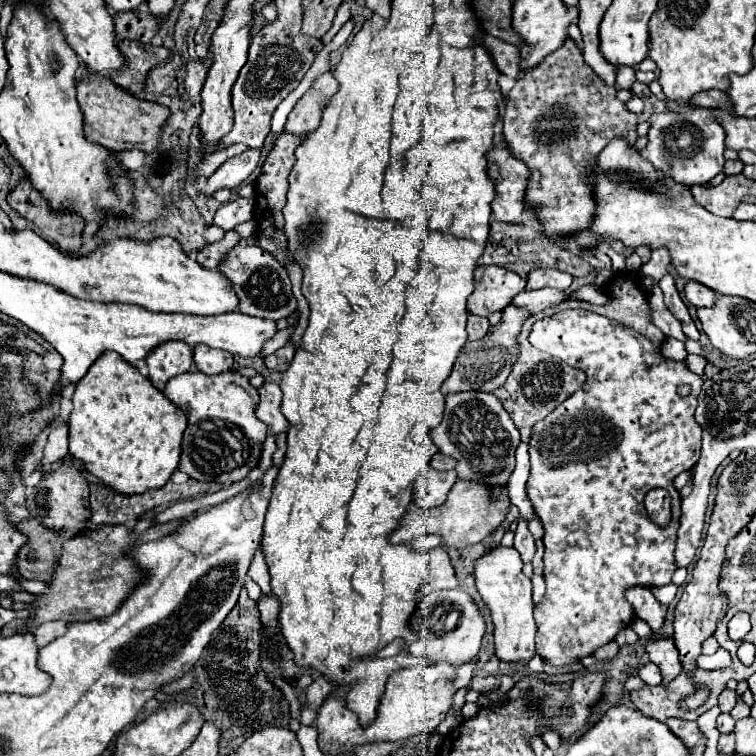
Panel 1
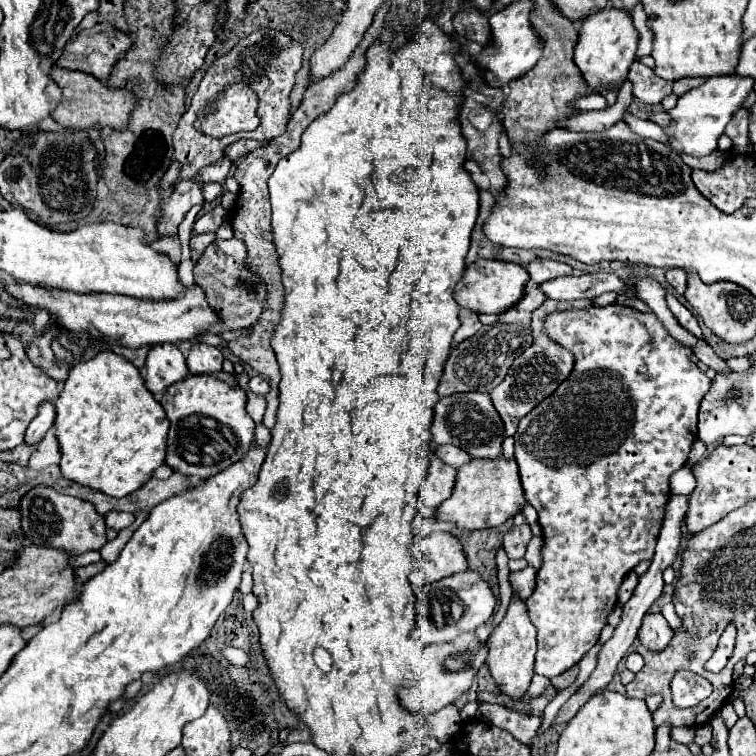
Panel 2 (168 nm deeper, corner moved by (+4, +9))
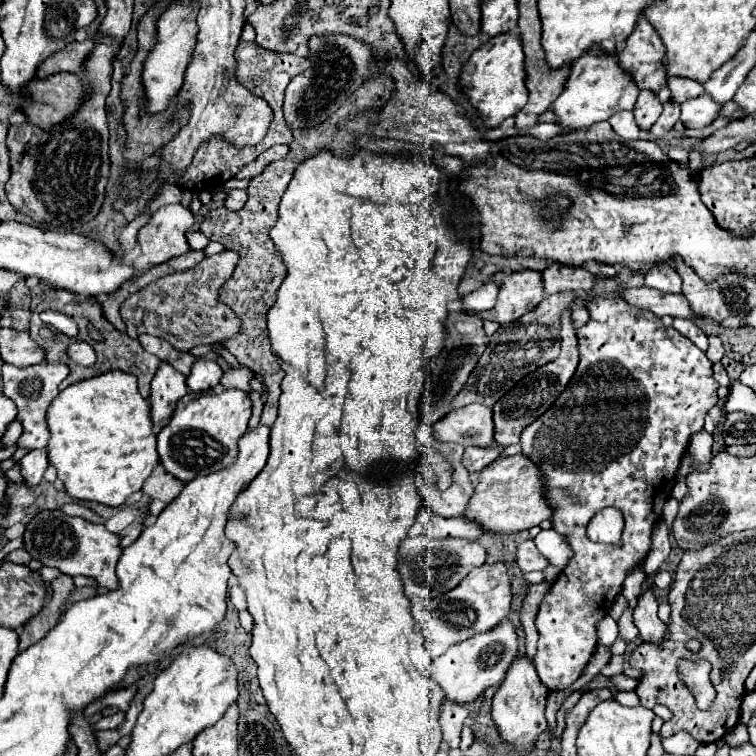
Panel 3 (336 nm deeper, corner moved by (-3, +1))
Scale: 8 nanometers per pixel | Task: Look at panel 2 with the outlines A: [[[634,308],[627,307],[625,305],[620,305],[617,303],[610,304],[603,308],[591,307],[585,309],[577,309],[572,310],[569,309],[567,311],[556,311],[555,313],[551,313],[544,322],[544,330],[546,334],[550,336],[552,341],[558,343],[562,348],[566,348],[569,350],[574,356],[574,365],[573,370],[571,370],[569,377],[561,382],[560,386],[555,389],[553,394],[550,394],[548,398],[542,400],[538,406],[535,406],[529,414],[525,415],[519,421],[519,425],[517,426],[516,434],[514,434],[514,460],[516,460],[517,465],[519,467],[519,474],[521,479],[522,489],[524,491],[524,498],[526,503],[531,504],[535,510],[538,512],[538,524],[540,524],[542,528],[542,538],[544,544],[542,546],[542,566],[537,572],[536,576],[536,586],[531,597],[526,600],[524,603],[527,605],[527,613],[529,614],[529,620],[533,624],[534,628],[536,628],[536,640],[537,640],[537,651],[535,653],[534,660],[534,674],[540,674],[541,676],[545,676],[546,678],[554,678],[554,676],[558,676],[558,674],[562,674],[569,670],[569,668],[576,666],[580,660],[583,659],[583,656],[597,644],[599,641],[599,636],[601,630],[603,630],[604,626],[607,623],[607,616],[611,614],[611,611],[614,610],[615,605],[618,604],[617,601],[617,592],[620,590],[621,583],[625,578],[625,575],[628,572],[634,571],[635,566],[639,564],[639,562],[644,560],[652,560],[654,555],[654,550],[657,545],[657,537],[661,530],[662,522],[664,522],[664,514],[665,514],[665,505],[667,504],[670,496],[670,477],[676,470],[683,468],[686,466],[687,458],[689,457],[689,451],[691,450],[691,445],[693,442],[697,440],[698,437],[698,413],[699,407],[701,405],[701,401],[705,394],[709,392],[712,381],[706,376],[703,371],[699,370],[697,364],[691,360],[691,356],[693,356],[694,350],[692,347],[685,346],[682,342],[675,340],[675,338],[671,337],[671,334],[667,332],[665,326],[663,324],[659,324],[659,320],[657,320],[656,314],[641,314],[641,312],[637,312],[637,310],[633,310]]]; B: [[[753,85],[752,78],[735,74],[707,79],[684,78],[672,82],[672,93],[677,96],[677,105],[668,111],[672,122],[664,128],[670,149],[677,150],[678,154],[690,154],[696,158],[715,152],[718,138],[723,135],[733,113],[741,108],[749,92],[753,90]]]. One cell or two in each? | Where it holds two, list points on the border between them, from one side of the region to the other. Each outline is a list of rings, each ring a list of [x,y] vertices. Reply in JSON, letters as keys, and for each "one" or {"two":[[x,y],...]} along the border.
{"A":"one","B":{"two":[[706,79],[703,83],[677,97]]}}

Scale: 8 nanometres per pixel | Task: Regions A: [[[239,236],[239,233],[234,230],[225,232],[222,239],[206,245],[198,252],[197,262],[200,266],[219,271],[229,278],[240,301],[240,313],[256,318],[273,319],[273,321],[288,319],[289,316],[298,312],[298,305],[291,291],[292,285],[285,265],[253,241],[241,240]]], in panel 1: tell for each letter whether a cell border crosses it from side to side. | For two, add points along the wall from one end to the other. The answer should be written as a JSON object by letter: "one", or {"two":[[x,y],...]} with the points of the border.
{"A":{"two":[[242,240],[225,256],[218,270]]}}

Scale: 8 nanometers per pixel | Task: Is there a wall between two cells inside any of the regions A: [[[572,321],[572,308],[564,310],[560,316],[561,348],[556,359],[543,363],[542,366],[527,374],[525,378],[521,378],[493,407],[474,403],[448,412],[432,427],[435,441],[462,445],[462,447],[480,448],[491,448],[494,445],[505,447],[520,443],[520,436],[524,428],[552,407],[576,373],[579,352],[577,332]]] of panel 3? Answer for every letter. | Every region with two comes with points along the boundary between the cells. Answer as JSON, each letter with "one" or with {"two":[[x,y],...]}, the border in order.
{"A":{"two":[[491,407],[493,439],[497,444]]}}

